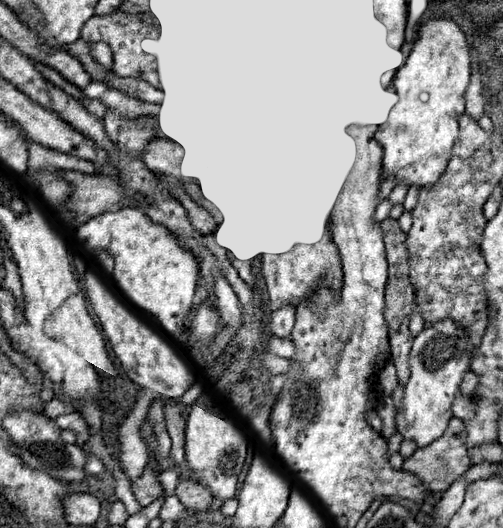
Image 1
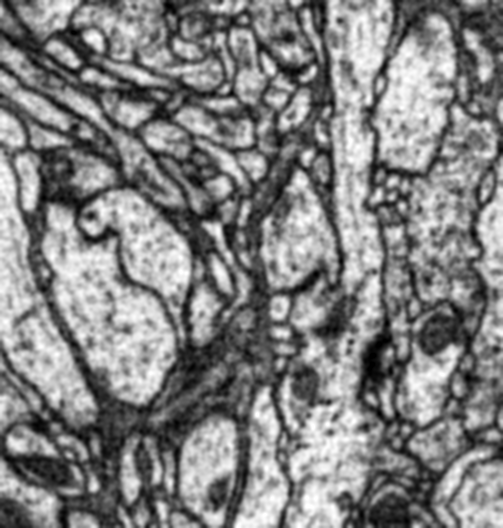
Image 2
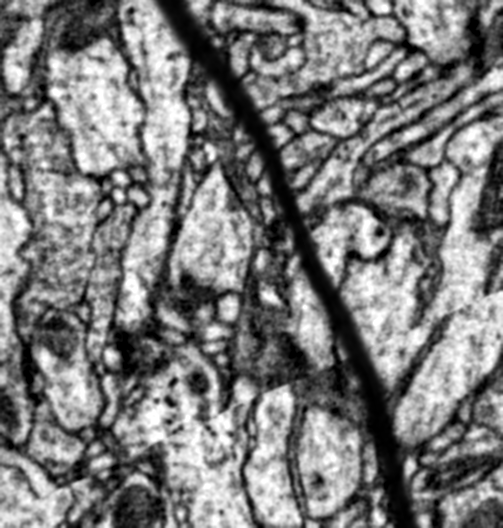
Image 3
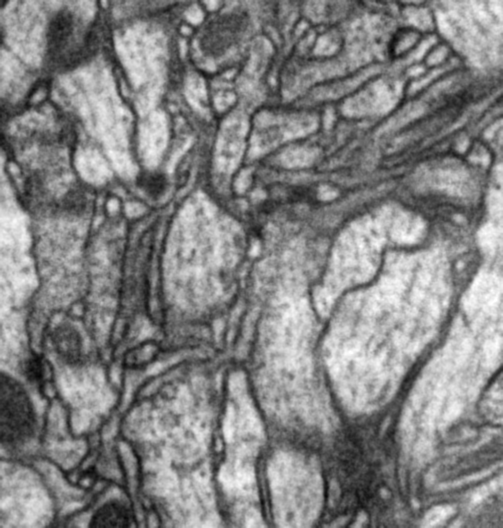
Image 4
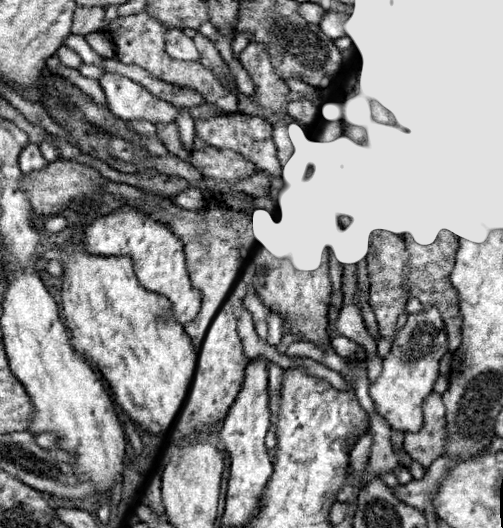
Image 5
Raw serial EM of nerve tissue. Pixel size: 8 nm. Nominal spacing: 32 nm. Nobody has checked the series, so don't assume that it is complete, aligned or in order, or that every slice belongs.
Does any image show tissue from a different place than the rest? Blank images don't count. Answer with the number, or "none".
none

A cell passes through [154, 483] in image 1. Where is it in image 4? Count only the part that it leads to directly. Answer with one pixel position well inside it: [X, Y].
[361, 523]

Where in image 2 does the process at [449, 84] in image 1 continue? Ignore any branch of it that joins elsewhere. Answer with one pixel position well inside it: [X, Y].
[409, 117]

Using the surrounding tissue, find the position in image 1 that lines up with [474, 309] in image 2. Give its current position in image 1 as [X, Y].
[476, 328]

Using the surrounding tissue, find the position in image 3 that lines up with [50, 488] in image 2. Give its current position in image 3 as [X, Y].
[444, 493]

